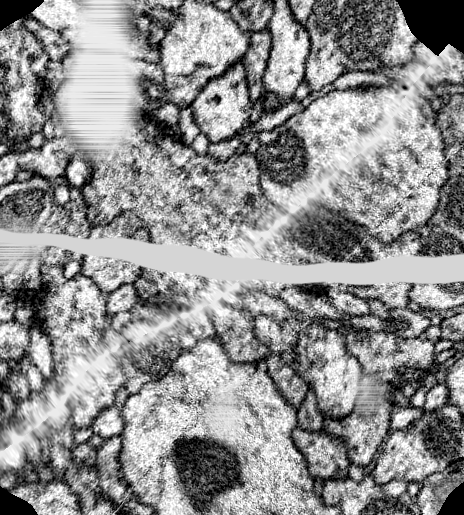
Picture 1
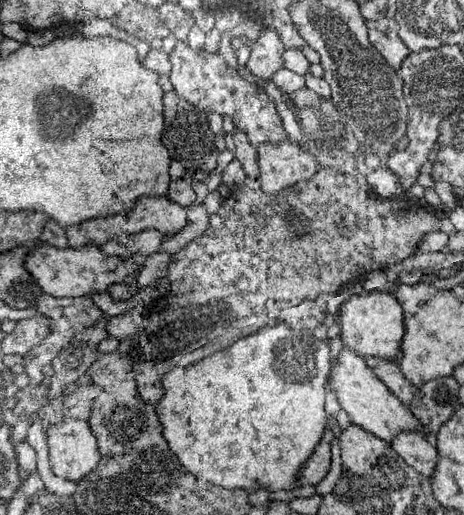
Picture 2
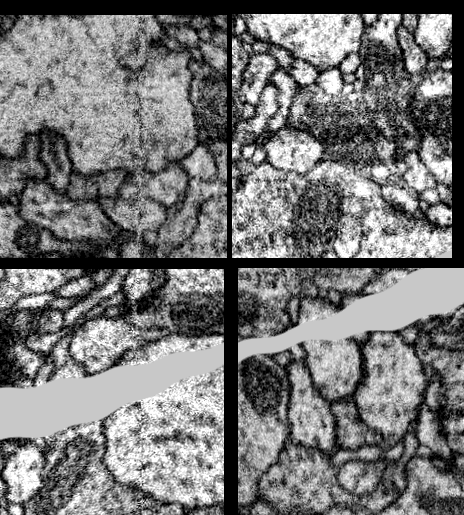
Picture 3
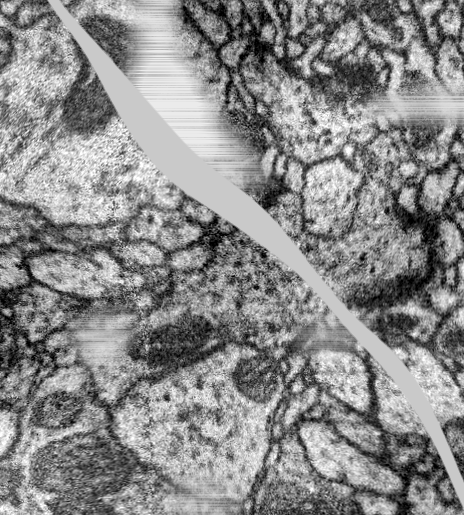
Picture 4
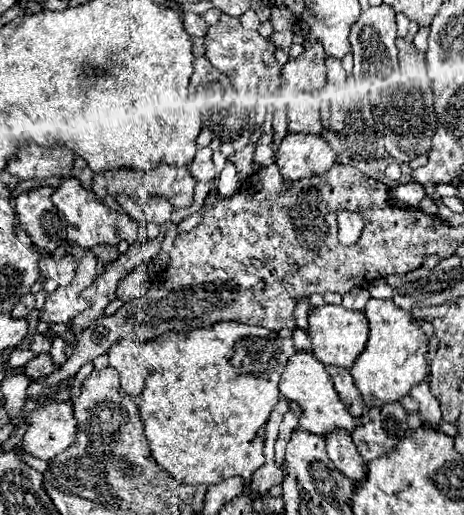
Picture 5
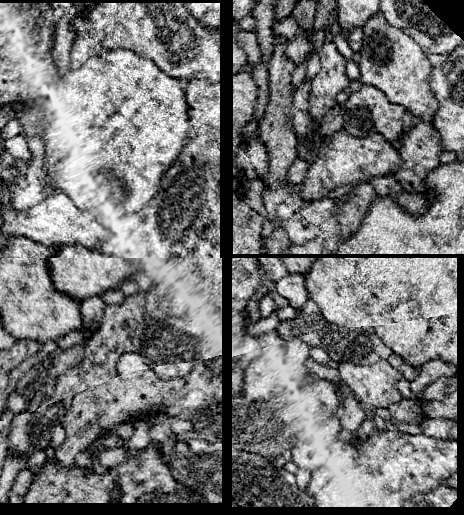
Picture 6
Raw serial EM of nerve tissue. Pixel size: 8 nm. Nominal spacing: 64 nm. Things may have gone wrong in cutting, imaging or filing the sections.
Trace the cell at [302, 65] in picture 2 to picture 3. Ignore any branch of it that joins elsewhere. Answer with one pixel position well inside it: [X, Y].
[331, 80]

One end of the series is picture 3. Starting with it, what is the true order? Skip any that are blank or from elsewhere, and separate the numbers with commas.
3, 6, 5, 2, 1, 4

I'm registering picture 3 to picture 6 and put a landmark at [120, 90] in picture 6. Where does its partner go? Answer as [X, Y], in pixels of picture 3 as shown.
[160, 453]

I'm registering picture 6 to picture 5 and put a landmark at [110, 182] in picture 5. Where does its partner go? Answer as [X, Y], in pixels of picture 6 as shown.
[351, 203]

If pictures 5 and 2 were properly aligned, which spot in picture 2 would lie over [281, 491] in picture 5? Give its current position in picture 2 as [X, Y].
[324, 487]

